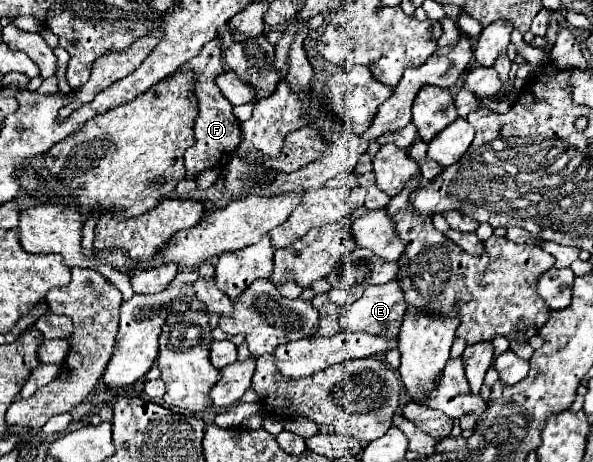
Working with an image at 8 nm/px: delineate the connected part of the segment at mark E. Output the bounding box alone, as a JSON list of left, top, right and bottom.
[340,279,406,337]

